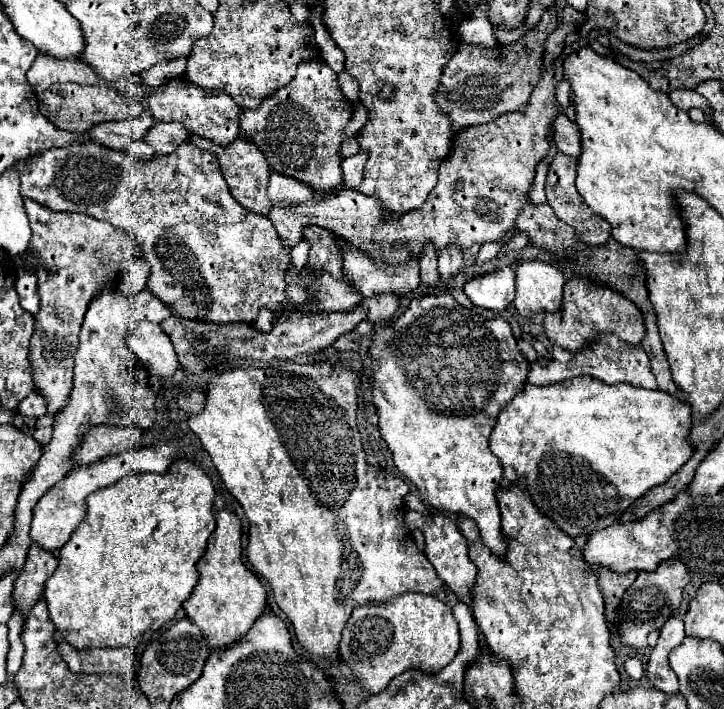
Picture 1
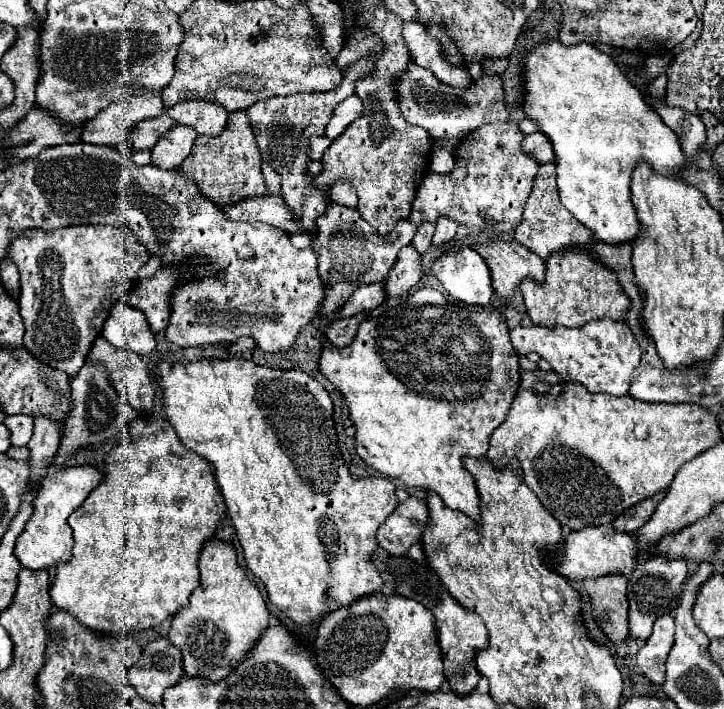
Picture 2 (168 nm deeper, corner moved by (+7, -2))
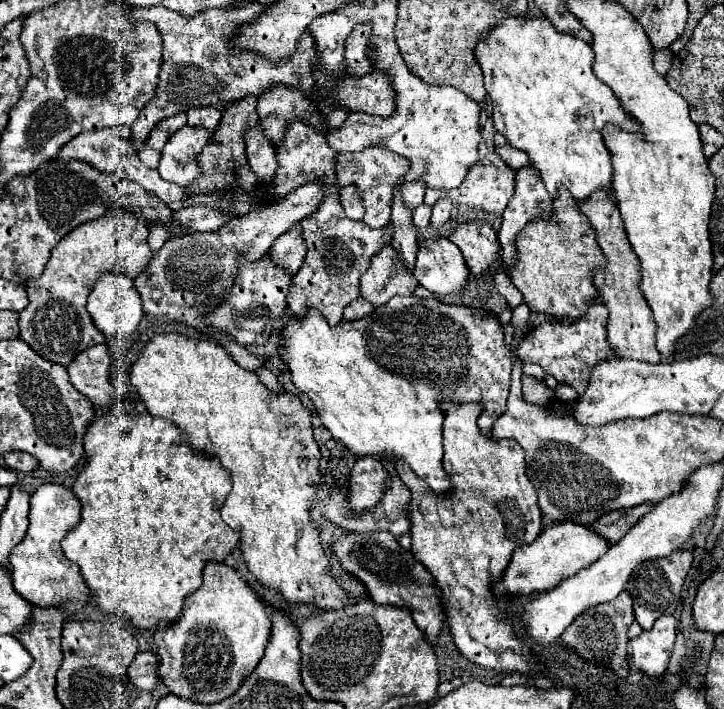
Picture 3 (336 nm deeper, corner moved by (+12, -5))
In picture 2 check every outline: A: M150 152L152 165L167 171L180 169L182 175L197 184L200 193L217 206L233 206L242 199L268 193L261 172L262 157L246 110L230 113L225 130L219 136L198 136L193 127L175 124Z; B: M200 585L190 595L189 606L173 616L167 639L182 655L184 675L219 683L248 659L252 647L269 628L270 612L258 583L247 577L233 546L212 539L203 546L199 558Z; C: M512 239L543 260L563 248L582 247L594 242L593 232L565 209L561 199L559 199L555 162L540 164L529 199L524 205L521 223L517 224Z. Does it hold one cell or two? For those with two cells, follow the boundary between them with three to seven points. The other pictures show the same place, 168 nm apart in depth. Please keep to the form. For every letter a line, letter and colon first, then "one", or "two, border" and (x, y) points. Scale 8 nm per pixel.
A: two, border (197, 135), (191, 150), (180, 165), (180, 168)
B: one
C: one

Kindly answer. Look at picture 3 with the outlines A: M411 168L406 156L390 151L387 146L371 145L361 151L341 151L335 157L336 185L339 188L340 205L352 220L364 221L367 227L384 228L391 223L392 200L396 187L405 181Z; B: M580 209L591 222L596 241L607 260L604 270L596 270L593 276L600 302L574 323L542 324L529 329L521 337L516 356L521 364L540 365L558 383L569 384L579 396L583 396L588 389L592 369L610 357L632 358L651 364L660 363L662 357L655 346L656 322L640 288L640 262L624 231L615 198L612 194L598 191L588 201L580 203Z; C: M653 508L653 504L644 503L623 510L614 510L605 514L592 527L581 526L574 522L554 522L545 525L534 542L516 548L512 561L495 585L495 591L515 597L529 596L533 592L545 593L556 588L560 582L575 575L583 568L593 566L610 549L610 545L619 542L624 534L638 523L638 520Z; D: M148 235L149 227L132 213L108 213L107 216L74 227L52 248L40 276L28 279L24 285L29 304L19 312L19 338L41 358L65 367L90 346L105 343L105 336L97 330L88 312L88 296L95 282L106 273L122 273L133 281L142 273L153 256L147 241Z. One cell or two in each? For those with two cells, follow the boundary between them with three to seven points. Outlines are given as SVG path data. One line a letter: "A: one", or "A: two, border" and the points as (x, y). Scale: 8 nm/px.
A: two, border (339, 189), (352, 186), (356, 190), (360, 205), (363, 208), (362, 220)
B: two, border (600, 302), (605, 306), (608, 313), (606, 324), (608, 342), (618, 355)
C: two, border (590, 527), (601, 534), (611, 544)
D: one

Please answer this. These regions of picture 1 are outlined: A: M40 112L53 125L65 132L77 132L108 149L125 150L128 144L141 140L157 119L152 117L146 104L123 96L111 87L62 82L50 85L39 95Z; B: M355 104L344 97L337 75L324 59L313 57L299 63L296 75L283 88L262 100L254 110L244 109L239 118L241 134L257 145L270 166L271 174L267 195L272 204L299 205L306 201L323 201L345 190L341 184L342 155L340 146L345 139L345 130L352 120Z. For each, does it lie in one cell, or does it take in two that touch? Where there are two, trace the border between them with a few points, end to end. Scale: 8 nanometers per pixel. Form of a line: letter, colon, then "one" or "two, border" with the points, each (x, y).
A: two, border (146, 109), (138, 116), (132, 118), (100, 121), (94, 124), (85, 134)
B: two, border (271, 172), (277, 171), (287, 176), (293, 176), (316, 189), (332, 188), (341, 184)

